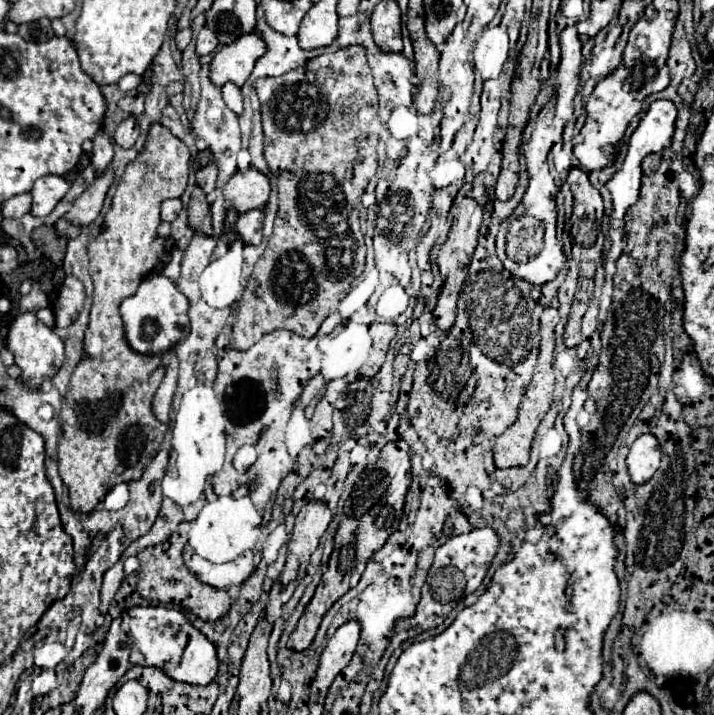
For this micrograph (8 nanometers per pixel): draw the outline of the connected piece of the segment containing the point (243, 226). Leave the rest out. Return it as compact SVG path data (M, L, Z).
M251 210L239 216L235 224L235 232L245 244L261 244L263 242L261 224L263 224L263 210Z

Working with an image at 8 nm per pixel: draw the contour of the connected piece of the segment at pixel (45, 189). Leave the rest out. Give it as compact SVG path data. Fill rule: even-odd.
M47 174L37 178L37 182L33 184L31 196L33 196L33 206L31 206L31 214L33 216L47 216L57 202L67 194L67 190L71 188L69 180L57 174Z

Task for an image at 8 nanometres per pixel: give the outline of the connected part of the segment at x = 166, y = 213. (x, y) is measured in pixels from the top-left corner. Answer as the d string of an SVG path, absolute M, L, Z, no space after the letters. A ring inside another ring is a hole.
M179 198L165 200L165 202L161 204L161 218L163 218L165 222L173 222L173 220L177 218L179 210L181 210L181 200L179 200Z

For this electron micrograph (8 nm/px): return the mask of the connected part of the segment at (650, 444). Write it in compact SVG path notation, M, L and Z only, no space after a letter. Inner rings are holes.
M641 434L631 444L631 450L627 456L631 480L637 484L647 482L647 478L651 478L659 468L659 462L661 462L661 450L659 450L657 438L653 434Z

